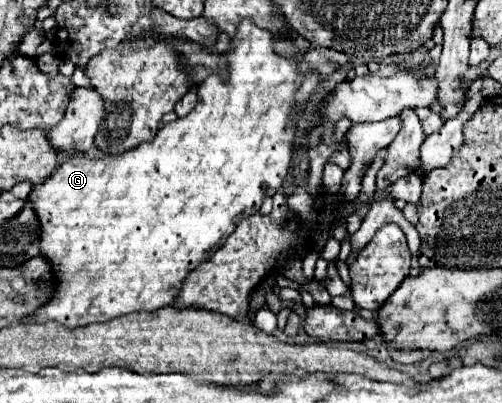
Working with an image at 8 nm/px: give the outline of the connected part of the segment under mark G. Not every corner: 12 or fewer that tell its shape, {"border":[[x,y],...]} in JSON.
{"border":[[251,21],[197,107],[29,203],[63,327],[173,305],[321,85]]}

